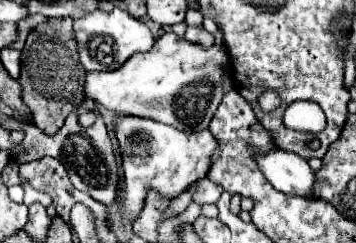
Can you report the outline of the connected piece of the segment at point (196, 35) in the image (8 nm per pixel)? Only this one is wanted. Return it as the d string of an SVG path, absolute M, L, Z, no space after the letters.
M188 26L184 38L186 38L188 42L196 42L198 46L212 46L212 44L214 44L214 36L210 36L202 26L200 26L200 28Z

